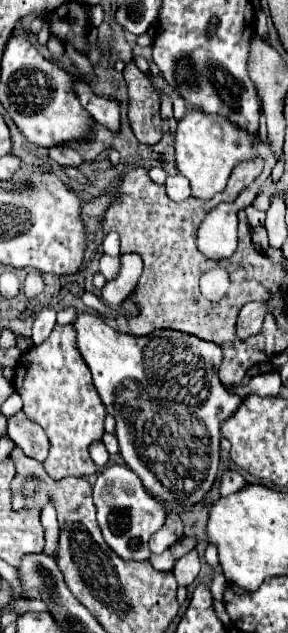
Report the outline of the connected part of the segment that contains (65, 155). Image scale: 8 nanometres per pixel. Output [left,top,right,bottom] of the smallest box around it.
[48,146,82,166]

